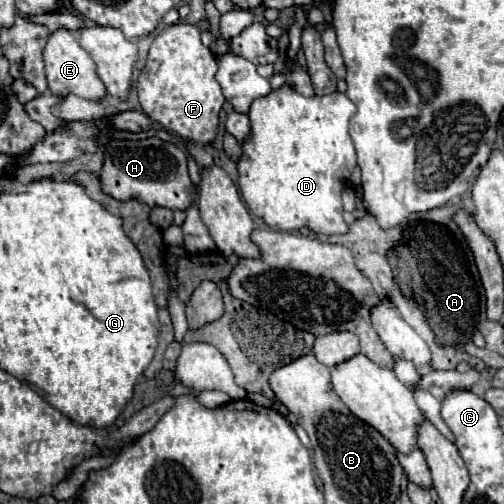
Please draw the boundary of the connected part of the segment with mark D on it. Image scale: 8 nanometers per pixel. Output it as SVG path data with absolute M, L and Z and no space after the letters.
M283 85L251 103L251 133L241 141L239 189L251 213L277 231L299 231L307 227L321 235L349 231L343 221L341 191L355 169L355 149L349 137L349 119L355 105L345 93L303 97Z

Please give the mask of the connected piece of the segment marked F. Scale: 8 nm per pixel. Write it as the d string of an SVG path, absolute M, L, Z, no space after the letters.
M177 23L159 33L149 49L147 63L137 79L137 91L143 111L169 133L209 145L217 135L219 111L225 103L221 85L215 81L217 59L201 43L195 25Z

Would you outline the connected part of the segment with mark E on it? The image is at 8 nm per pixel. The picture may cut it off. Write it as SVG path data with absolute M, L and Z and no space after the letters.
M57 29L57 33L51 33L45 51L45 69L47 69L47 81L49 89L57 97L67 97L67 95L79 95L87 101L101 101L105 97L105 85L97 77L97 67L93 65L93 59L89 53L79 45L77 37L67 31L67 29Z

